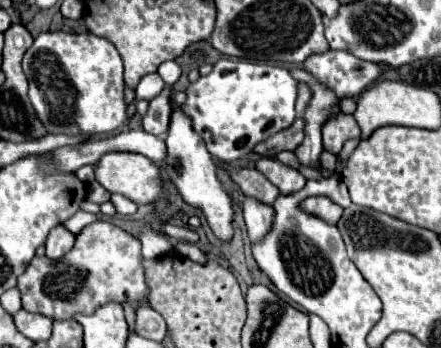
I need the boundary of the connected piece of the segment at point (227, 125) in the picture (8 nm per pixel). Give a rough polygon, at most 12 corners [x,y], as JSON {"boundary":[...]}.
{"boundary":[[223,58],[185,114],[221,162],[295,120],[281,66]]}

